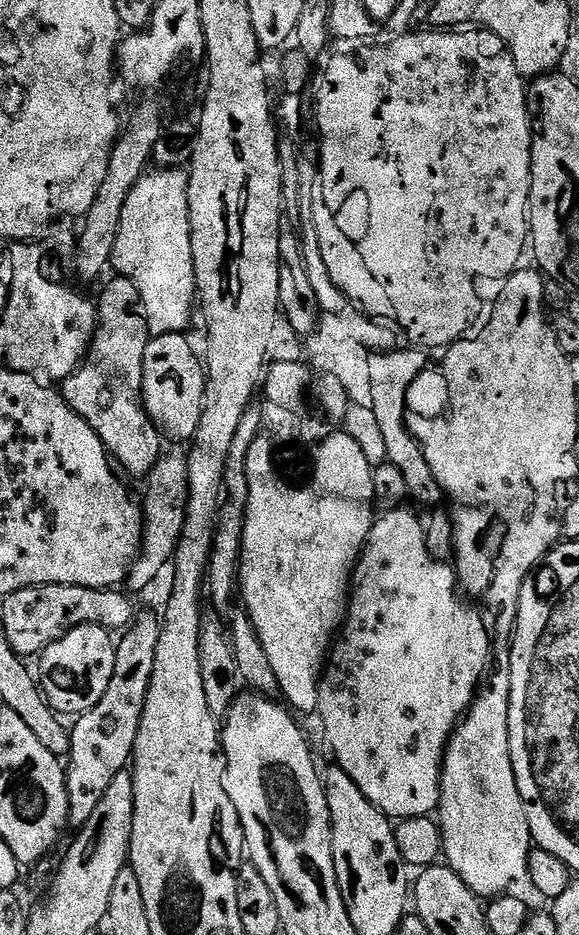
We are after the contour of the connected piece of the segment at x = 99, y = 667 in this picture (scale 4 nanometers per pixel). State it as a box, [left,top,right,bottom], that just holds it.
[39,624,118,710]

